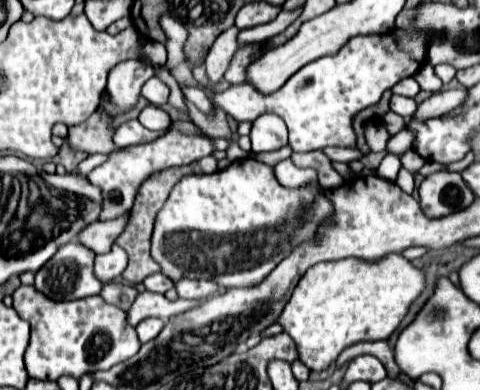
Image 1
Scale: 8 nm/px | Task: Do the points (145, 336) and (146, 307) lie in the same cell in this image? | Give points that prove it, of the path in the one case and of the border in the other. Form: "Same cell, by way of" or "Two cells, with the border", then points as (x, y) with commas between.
Two cells, with the border (135, 327), (138, 326), (138, 324), (140, 324), (142, 320), (147, 320), (150, 318), (159, 318), (160, 320), (163, 320), (165, 323)

